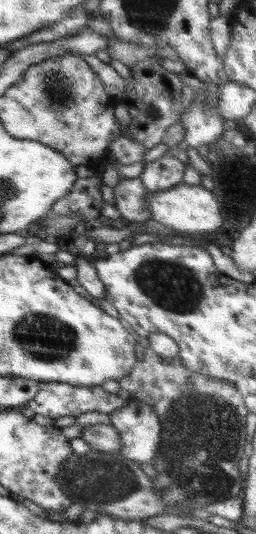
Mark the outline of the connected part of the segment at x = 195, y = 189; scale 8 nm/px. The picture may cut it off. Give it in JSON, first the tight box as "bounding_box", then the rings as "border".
{"bounding_box":[145,181,223,233],"border":[[[182,181],[177,186],[163,191],[147,191],[145,203],[147,203],[147,209],[151,211],[153,221],[177,229],[177,231],[207,233],[207,231],[215,231],[223,226],[223,215],[219,203],[215,201],[215,197],[207,189],[203,189],[199,185],[189,185]]]}

